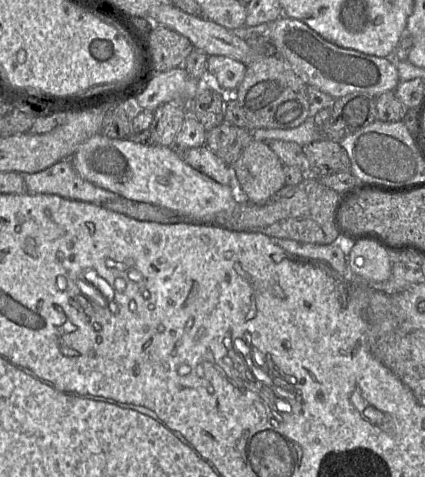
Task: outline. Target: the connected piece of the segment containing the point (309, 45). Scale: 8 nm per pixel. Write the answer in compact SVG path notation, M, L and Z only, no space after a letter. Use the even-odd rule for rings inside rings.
M281 16L274 21L246 27L246 31L252 32L250 38L269 39L276 48L276 54L307 86L313 86L335 100L352 93L376 98L382 93L395 91L400 82L397 68L389 59L339 47L297 19Z

